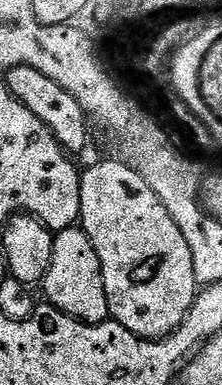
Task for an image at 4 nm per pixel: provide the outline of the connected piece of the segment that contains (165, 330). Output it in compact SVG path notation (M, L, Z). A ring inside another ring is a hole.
M121 159L102 160L81 173L82 214L80 227L88 234L104 274L104 294L108 294L108 306L113 320L124 330L132 330L145 340L161 340L175 332L180 322L194 305L194 297L200 285L192 270L192 250L180 234L180 226L172 222L172 214L164 210L160 198L148 186L146 179L129 163Z

